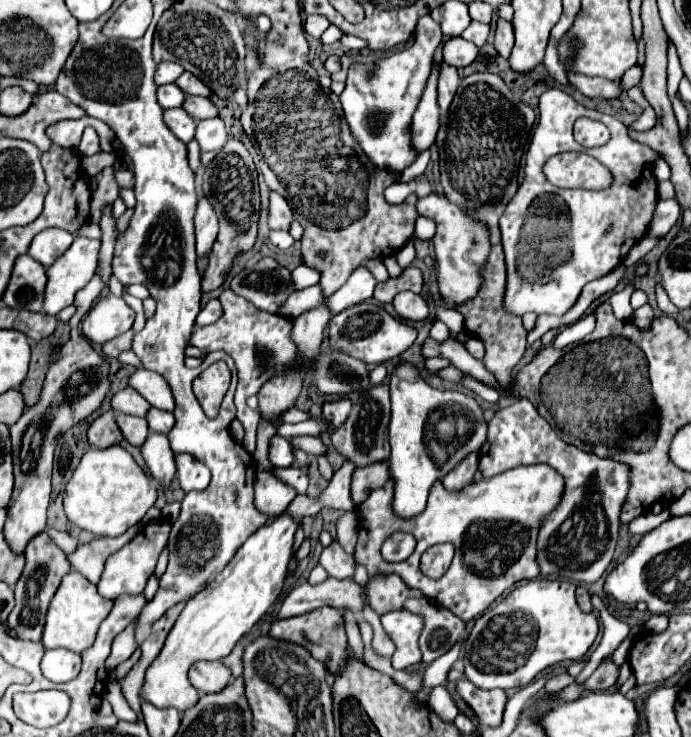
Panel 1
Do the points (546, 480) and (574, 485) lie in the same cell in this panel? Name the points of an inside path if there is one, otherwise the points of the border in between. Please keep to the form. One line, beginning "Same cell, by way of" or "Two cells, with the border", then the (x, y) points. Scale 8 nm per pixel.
Two cells, with the border (508, 470), (522, 465), (548, 464), (563, 477), (564, 488), (561, 501), (555, 506), (554, 511), (549, 512), (549, 515), (545, 516), (543, 520)

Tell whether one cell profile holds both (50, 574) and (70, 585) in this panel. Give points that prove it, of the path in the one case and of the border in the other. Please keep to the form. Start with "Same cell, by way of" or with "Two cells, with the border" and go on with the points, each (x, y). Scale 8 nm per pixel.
Two cells, with the border (40, 642), (49, 604), (55, 592), (57, 592), (57, 588), (61, 585), (63, 576), (72, 571)

